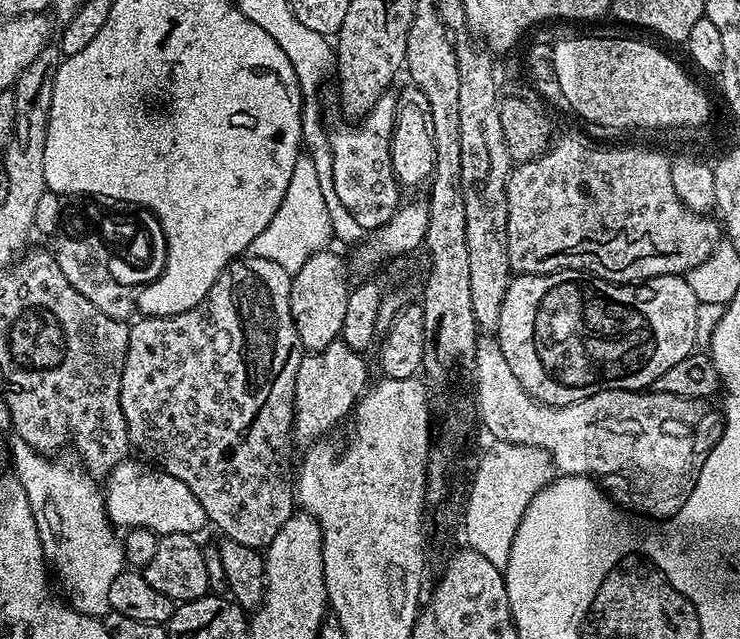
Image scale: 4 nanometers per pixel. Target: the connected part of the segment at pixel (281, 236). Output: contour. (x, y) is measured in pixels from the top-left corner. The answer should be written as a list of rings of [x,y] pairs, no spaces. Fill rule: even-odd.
[[[301,154],[294,162],[294,174],[290,174],[290,186],[286,186],[286,194],[282,197],[282,206],[274,218],[270,218],[270,226],[254,238],[250,249],[251,255],[267,258],[269,262],[278,262],[282,270],[290,274],[302,270],[302,266],[314,254],[325,251],[328,243],[333,243],[332,223],[326,210],[326,197],[318,183],[318,170],[314,162],[306,154]]]

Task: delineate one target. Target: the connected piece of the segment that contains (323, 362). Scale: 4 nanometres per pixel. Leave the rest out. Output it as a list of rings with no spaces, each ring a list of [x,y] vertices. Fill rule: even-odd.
[[[342,339],[330,342],[317,352],[301,355],[298,378],[294,382],[294,414],[292,430],[297,445],[311,446],[324,436],[340,419],[355,409],[356,401],[369,387],[368,364],[365,357],[351,349]]]

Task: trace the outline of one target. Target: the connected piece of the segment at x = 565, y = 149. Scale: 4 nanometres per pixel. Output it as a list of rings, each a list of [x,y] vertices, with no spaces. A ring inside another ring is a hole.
[[[584,136],[559,140],[533,160],[517,163],[508,175],[506,246],[513,273],[583,272],[615,284],[634,285],[659,276],[684,276],[710,258],[721,243],[721,221],[690,210],[674,194],[667,155],[648,148],[595,148]]]

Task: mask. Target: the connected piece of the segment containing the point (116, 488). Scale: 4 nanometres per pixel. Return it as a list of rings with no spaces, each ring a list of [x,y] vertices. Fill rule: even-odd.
[[[124,460],[107,479],[103,489],[104,507],[107,508],[108,518],[113,525],[120,530],[145,528],[155,532],[157,537],[199,533],[199,528],[205,527],[206,517],[202,502],[194,498],[190,486],[186,486],[186,482],[178,482],[174,474],[164,471],[163,468],[140,460]]]

